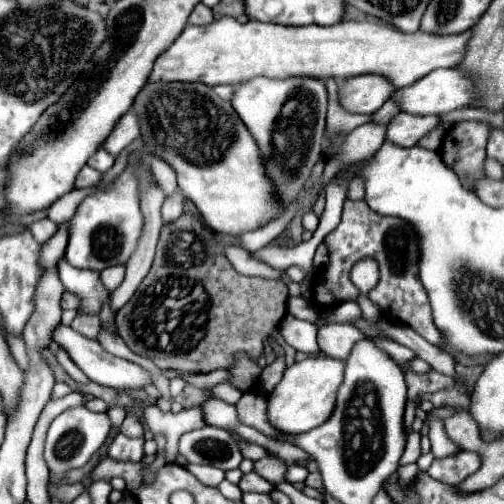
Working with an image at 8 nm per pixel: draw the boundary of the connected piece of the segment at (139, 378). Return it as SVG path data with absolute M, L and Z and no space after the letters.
M57 324L57 328L51 332L51 342L55 342L61 350L65 350L69 354L69 358L87 374L89 380L101 384L101 386L109 386L109 388L145 388L147 384L151 384L151 376L145 368L123 360L119 356L111 356L105 348L101 348L101 344L97 340L91 340L87 336L81 336L79 332L75 332L71 326L65 324Z

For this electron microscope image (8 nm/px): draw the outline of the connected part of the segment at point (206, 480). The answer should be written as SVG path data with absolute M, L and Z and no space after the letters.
M187 464L185 466L189 472L193 472L203 484L207 486L217 486L223 478L225 478L225 472L215 468L215 466L201 466L201 464Z

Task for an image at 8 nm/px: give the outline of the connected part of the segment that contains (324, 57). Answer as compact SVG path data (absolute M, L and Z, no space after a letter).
M223 16L207 26L193 26L187 24L179 38L159 54L149 74L149 80L163 80L163 82L203 82L207 86L217 84L241 84L255 76L267 78L289 78L289 76L313 76L325 80L327 76L333 78L349 78L359 74L381 74L389 78L397 88L411 86L413 82L421 80L429 72L437 68L455 68L463 62L467 42L471 38L471 30L455 34L455 36L439 36L417 30L413 34L399 32L389 24L375 24L375 22L339 22L333 26L281 26L281 24L263 24L249 20L241 24L233 16Z

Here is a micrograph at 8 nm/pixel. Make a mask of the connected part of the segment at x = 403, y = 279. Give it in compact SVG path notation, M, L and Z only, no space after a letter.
M345 200L339 226L333 232L329 232L323 242L329 248L331 264L325 270L317 272L315 280L313 280L315 282L313 296L319 306L335 306L345 300L355 300L359 296L359 290L351 282L349 272L359 260L373 258L379 264L379 282L369 292L369 298L383 310L383 318L391 318L391 320L411 326L415 332L419 332L431 344L441 342L439 340L441 334L435 328L433 318L431 318L431 306L429 306L427 292L425 292L423 284L419 282L417 236L407 222L373 212L365 204L365 200L359 200L359 202Z

